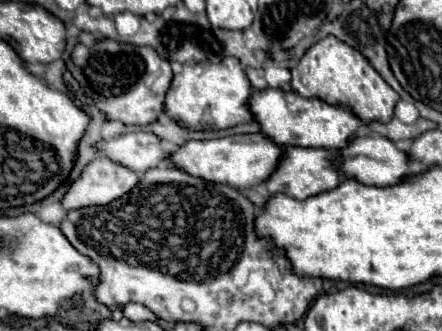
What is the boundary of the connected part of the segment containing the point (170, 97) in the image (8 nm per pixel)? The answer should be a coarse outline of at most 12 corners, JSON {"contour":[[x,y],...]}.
{"contour":[[237,58],[185,64],[165,114],[189,130],[251,122]]}

